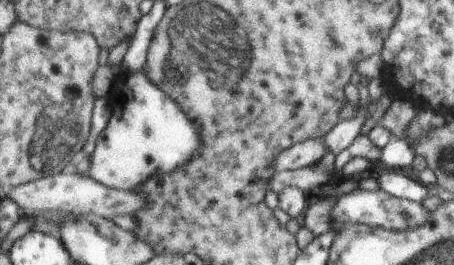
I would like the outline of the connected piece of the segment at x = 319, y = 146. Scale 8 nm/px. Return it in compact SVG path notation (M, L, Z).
M311 138L282 150L273 158L272 166L277 172L300 169L315 164L325 154L327 146L323 138Z

